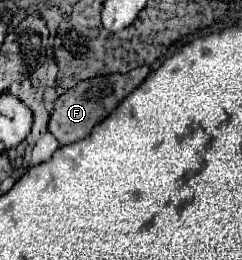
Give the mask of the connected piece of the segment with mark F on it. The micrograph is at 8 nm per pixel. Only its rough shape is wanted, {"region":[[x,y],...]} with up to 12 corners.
{"region":[[148,66],[96,76],[56,98],[62,144],[86,138],[144,82]]}

